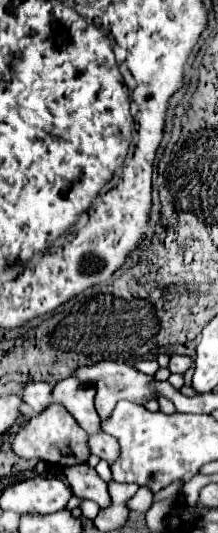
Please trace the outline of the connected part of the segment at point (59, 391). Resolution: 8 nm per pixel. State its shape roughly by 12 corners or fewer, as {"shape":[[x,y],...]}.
{"shape":[[78,378],[54,386],[54,402],[90,436],[102,432],[94,386]]}

